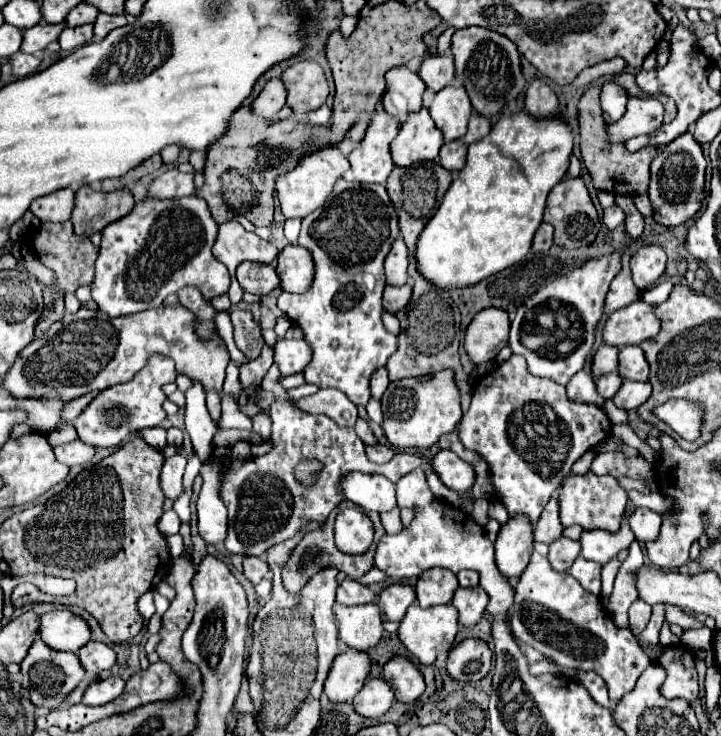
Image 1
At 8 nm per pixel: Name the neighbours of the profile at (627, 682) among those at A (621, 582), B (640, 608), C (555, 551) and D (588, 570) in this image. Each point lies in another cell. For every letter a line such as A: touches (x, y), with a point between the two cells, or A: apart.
A: touches (613, 620)
B: touches (632, 633)
C: touches (553, 568)
D: touches (580, 584)

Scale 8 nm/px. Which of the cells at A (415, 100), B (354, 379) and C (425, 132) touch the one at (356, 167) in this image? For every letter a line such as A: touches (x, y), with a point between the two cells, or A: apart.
A: touches (389, 114)
B: touches (361, 182)
C: touches (390, 145)

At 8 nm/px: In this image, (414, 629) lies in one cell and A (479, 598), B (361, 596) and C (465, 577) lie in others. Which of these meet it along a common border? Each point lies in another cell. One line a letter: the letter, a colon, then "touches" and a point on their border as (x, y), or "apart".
A: touches (457, 611)
B: apart
C: apart

